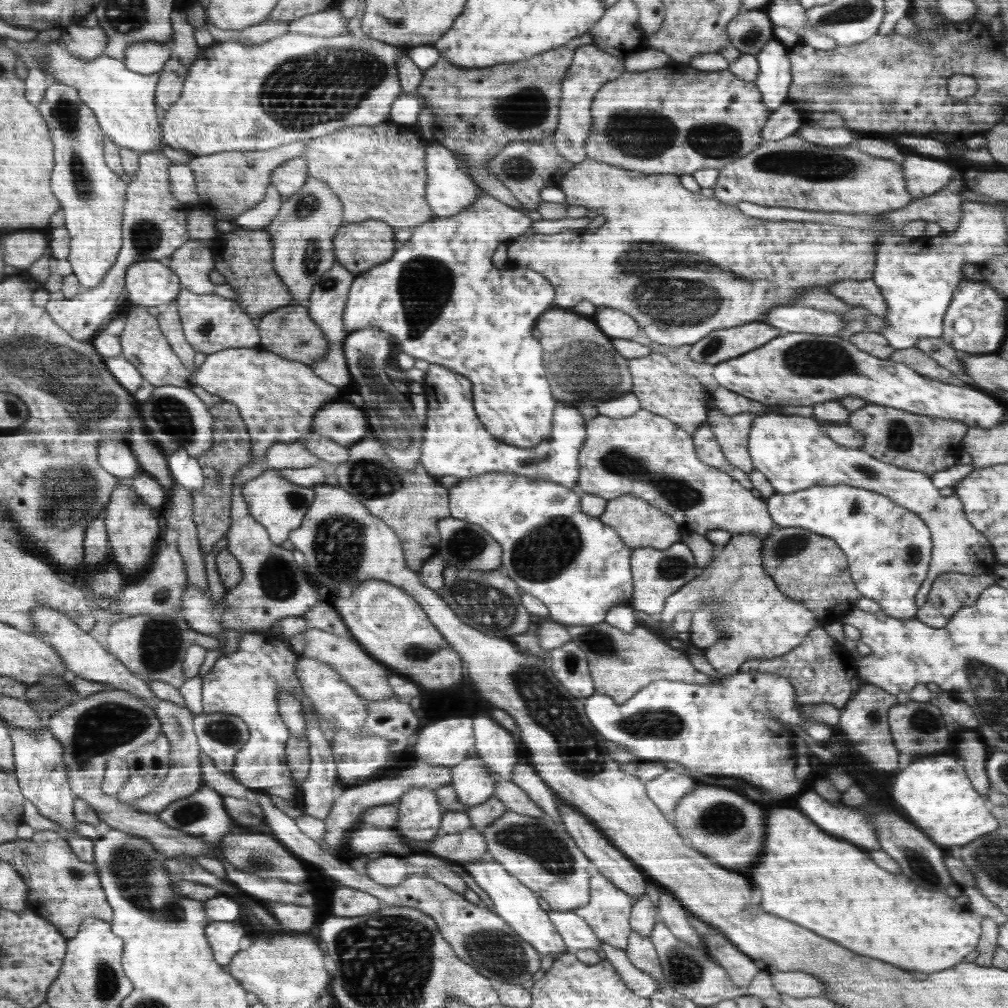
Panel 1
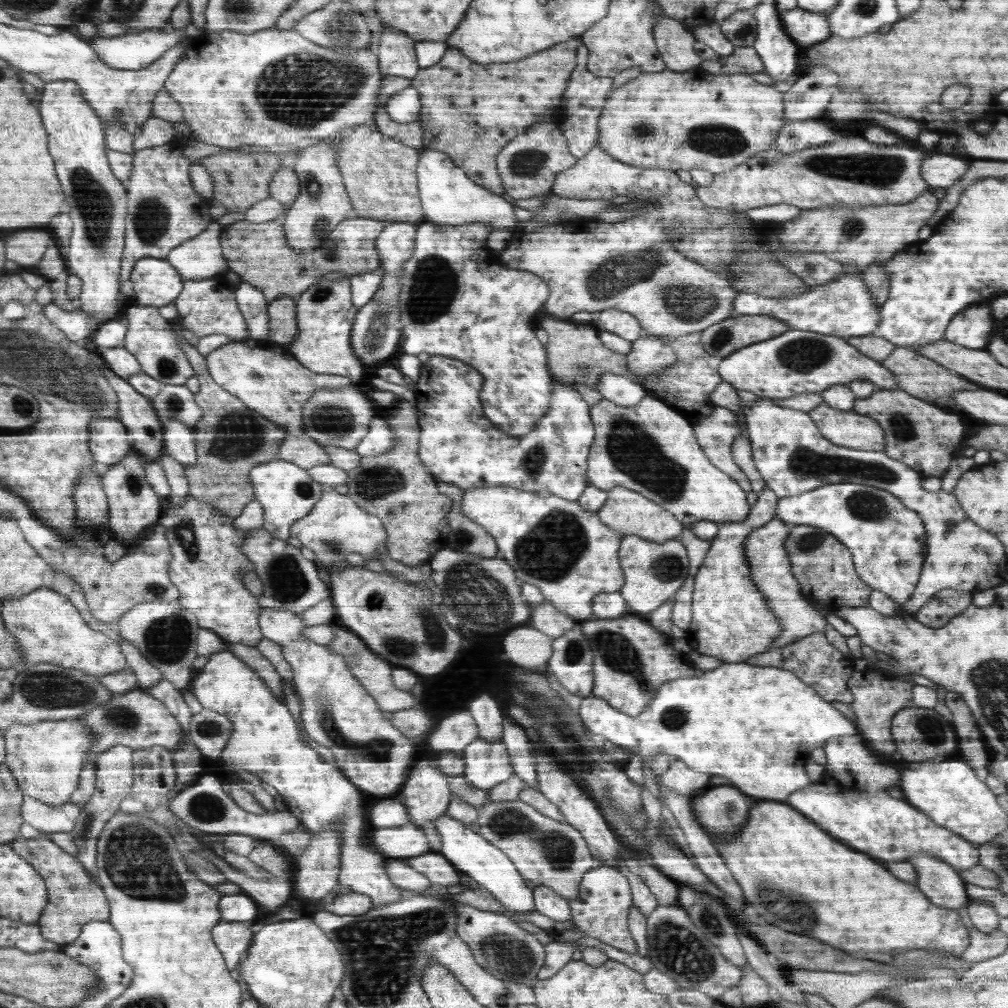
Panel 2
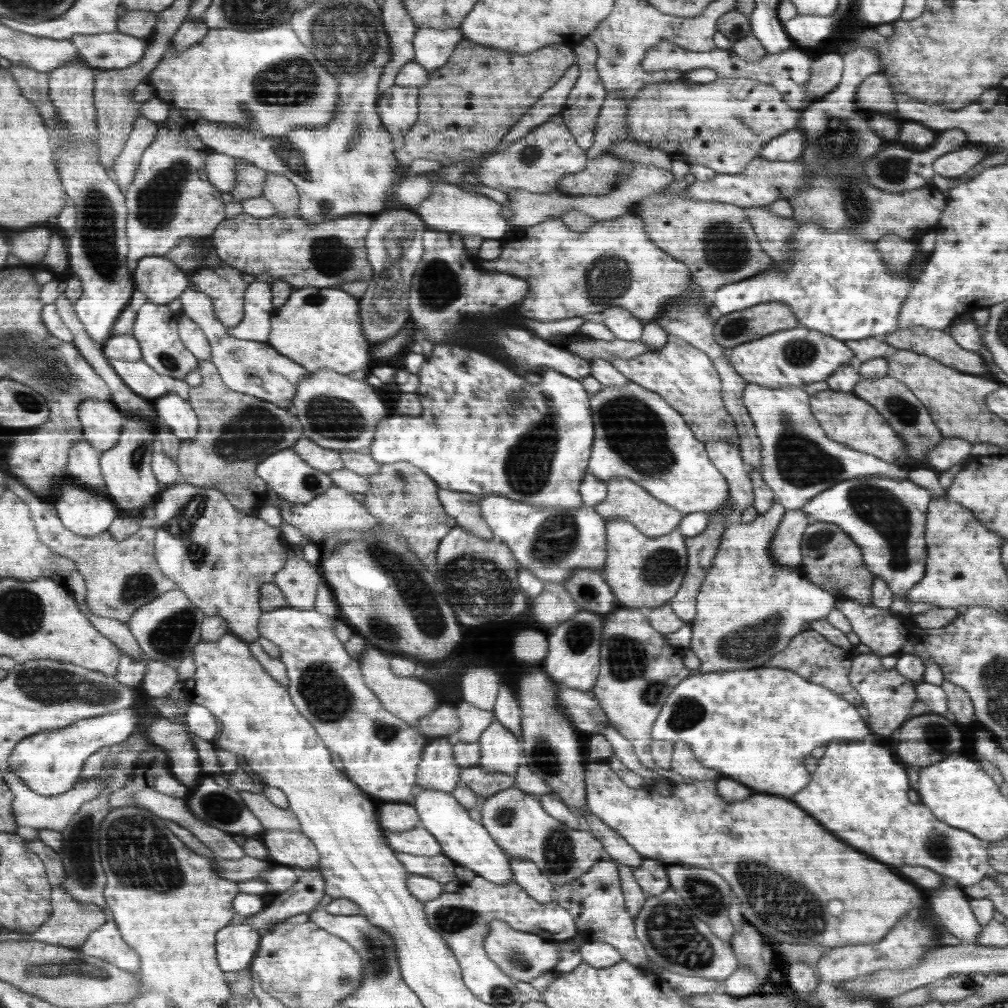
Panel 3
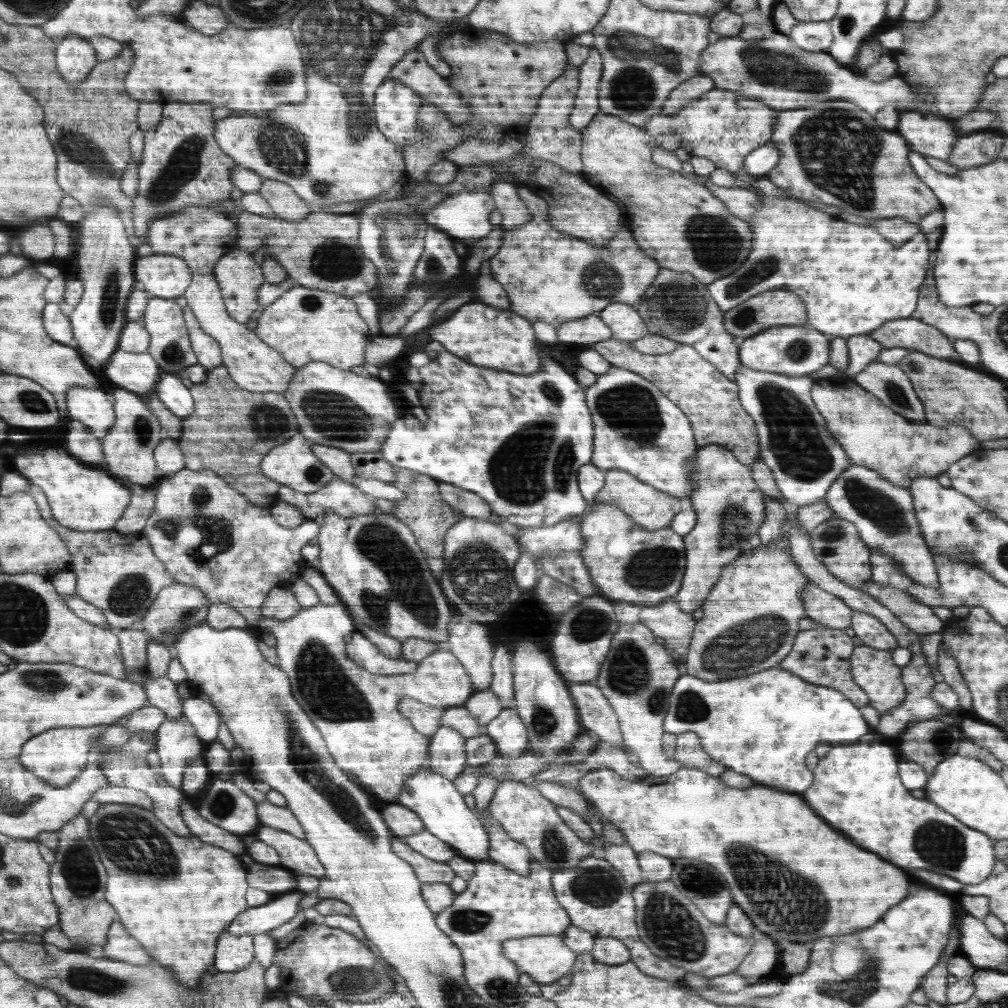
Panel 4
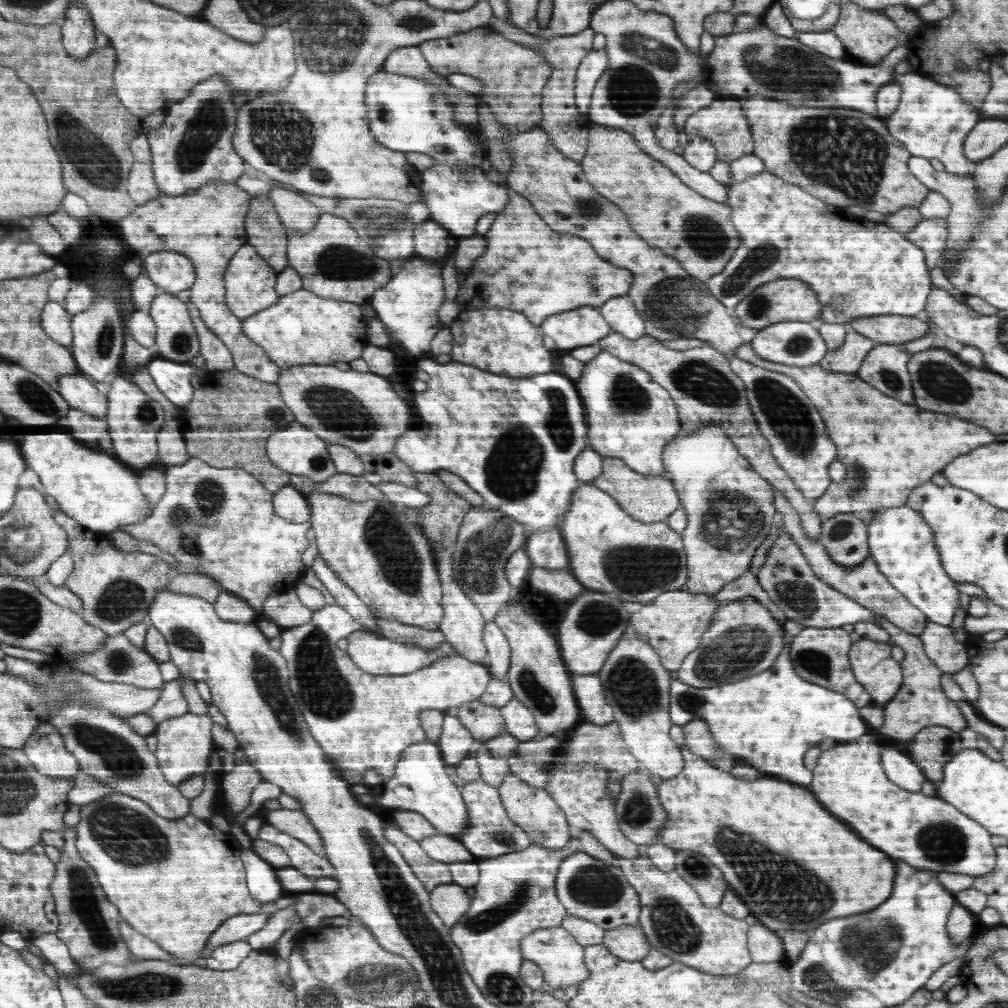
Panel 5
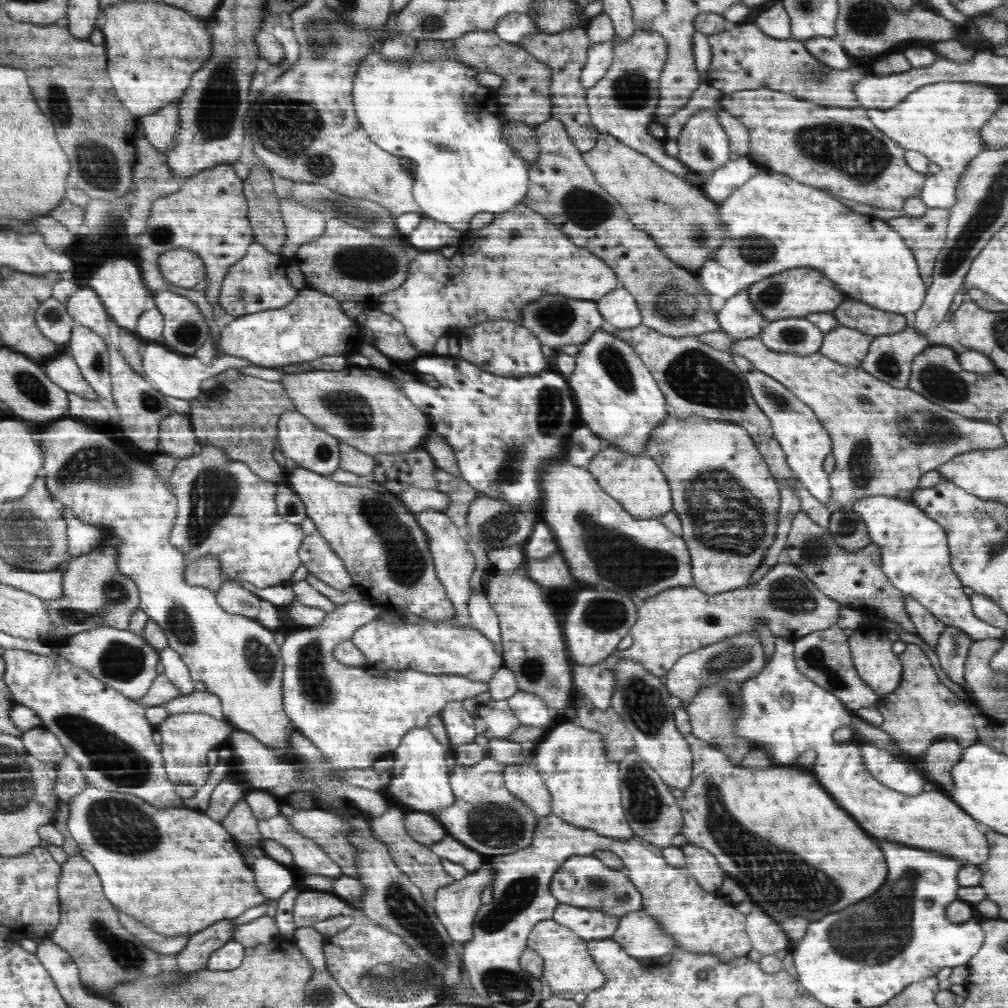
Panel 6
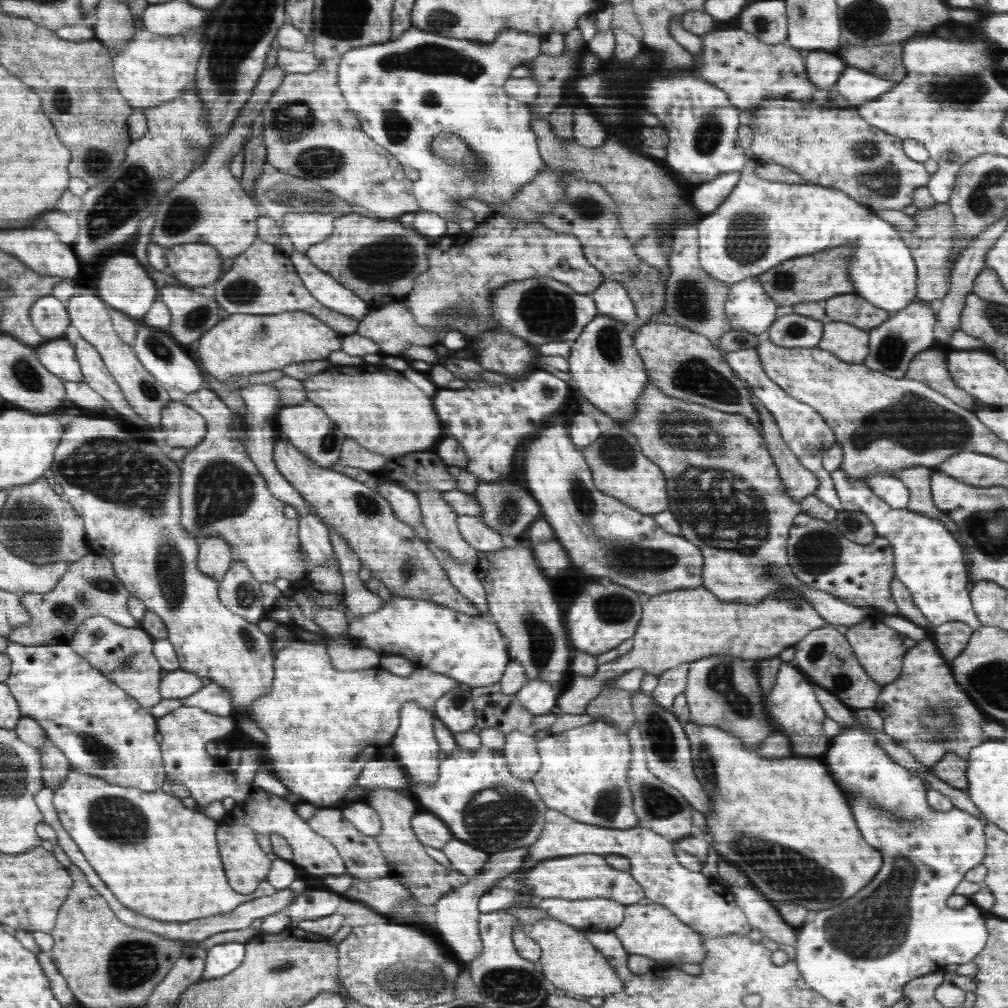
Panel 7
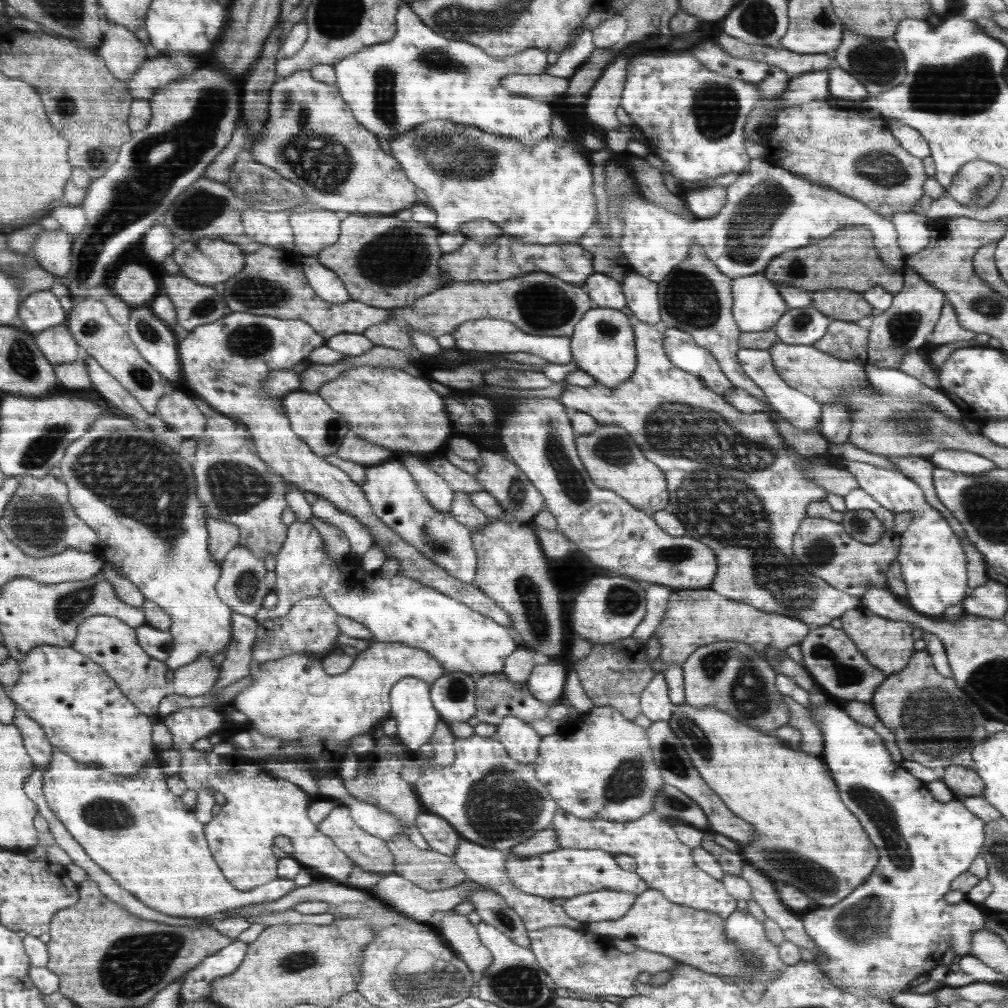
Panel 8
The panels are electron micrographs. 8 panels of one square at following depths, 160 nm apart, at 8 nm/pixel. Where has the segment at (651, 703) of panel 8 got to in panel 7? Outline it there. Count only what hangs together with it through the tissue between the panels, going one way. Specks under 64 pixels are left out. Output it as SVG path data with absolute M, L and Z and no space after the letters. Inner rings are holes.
M690 662L677 666L675 669L667 670L666 673L657 676L658 684L652 691L656 703L664 707L666 711L671 711L675 700L680 694L684 694L687 688L687 677L690 672Z

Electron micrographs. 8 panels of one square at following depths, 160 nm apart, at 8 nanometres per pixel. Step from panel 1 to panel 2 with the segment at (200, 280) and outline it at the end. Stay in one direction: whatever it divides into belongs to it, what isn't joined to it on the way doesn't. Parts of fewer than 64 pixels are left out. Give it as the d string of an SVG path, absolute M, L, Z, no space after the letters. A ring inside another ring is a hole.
M213 223L199 237L176 247L165 260L182 275L183 282L188 280L208 280L215 274L227 269L221 254L219 238L222 226Z

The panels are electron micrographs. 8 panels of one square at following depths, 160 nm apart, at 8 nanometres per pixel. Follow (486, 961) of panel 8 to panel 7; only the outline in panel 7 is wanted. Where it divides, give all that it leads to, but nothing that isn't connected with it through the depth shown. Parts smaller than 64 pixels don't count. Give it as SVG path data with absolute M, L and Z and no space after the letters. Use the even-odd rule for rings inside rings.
M528 847L493 854L484 865L483 872L470 878L464 886L441 896L437 900L435 910L430 918L435 923L441 940L452 948L460 962L464 962L464 964L472 962L474 957L481 953L483 947L478 928L479 916L481 915L477 907L478 900L485 892L493 888L492 884L500 880L500 877L504 878L508 873L520 870L522 862L528 857Z

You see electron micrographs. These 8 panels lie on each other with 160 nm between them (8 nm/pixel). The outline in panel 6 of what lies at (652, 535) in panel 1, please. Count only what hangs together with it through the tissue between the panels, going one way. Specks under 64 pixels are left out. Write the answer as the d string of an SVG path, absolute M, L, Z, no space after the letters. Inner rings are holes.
M608 444L586 467L598 480L599 485L607 494L622 504L628 514L640 518L658 518L670 513L674 506L670 483L663 473L659 463L646 452L631 455L620 450L617 446Z

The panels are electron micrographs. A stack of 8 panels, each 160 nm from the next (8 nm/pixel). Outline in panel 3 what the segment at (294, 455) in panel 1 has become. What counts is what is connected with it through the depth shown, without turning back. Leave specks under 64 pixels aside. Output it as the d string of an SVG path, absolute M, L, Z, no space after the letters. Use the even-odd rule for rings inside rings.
M302 436L291 446L310 466L325 473L344 469L342 455L337 450L321 447L319 443Z

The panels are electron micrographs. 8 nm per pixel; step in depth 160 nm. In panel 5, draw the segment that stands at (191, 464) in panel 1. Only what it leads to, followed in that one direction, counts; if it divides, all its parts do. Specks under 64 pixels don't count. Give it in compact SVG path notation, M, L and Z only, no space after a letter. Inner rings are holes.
M154 355L145 366L154 381L154 384L162 391L162 394L177 407L185 407L194 398L194 387L190 378L198 370L191 363L172 362Z

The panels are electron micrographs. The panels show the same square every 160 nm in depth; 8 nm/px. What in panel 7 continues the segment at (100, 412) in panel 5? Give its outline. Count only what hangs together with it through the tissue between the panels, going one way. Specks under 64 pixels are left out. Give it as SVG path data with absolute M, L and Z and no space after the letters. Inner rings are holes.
M47 339L38 345L40 363L58 378L72 382L83 380L83 374L75 356L75 346L67 339Z

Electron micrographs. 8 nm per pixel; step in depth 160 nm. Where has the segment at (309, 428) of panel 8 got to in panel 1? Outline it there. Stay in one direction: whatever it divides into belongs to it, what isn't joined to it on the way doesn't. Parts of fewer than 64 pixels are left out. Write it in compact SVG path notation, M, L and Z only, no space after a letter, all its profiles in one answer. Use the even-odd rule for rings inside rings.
M268 468L243 486L244 502L248 504L252 518L262 524L269 534L269 539L275 545L280 545L288 540L290 534L303 524L303 521L306 520L307 510L315 500L314 496L313 487L300 486L286 480L279 473L279 469Z

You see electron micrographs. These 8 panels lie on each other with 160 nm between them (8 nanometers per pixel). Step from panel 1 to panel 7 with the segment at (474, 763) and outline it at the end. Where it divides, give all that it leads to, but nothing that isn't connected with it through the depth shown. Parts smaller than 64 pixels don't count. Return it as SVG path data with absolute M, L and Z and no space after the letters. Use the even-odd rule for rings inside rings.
M527 679L516 694L524 710L535 716L544 716L557 711L559 690L549 682L540 679Z

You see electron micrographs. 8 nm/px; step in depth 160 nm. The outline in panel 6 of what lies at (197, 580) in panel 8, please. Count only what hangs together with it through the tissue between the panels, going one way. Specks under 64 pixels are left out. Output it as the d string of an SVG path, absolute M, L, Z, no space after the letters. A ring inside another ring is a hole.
M74 420L54 422L40 434L47 489L84 524L104 526L105 535L119 538L119 570L134 579L140 590L139 609L160 625L168 641L187 664L190 676L204 682L206 691L220 698L224 721L234 730L254 736L278 752L292 766L306 766L292 747L295 724L284 713L283 662L274 633L256 619L230 614L218 603L215 591L192 586L184 574L184 553L172 546L171 532L178 504L171 487L154 466L138 464L124 446Z

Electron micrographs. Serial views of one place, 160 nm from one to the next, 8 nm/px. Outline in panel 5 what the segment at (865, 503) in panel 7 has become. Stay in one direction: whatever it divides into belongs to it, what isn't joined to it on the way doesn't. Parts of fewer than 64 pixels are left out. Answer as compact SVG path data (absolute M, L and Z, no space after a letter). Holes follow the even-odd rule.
M907 504L879 509L877 514L867 523L870 556L878 563L888 582L919 607L931 622L948 627L956 610L961 608L959 589L955 579L944 570L936 550L935 531L919 511Z

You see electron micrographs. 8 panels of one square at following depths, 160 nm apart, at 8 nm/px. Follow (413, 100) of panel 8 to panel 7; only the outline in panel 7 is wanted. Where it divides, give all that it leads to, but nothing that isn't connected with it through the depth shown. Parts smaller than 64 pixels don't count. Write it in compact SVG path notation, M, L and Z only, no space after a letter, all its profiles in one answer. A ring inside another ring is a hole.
M410 25L398 38L382 44L351 48L342 55L338 65L338 85L343 97L352 102L352 110L360 114L363 130L380 146L391 151L399 162L419 172L420 180L413 182L412 192L420 211L438 214L440 218L456 222L460 232L474 232L479 228L474 220L460 219L460 200L476 198L491 208L510 204L524 185L534 180L545 162L539 153L538 135L534 131L535 114L529 103L514 100L508 91L510 72L541 55L539 35L521 29L503 29L496 41L480 43L450 38ZM440 133L454 133L471 150L475 166L467 168L453 160L443 160L435 154L432 142Z

